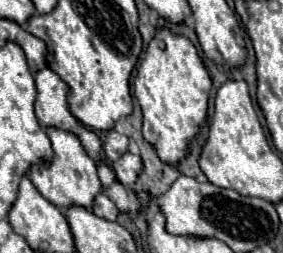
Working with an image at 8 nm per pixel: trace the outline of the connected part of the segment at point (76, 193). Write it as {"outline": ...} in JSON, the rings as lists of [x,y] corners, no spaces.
{"outline":[[[49,126],[47,136],[49,136],[49,140],[53,144],[53,160],[49,164],[33,164],[31,170],[29,170],[31,182],[41,192],[41,196],[45,196],[51,204],[55,204],[61,210],[65,210],[65,208],[69,208],[73,204],[91,208],[93,198],[101,190],[101,182],[99,182],[97,166],[95,166],[93,158],[85,152],[83,144],[79,142],[79,138],[73,132]]]}

